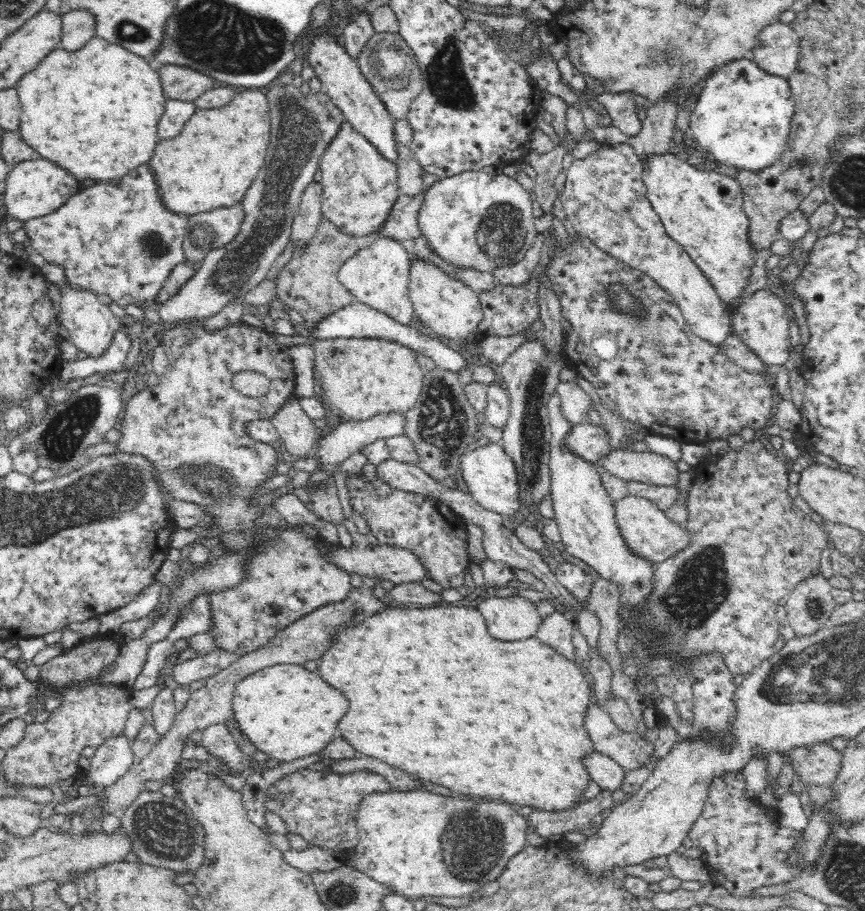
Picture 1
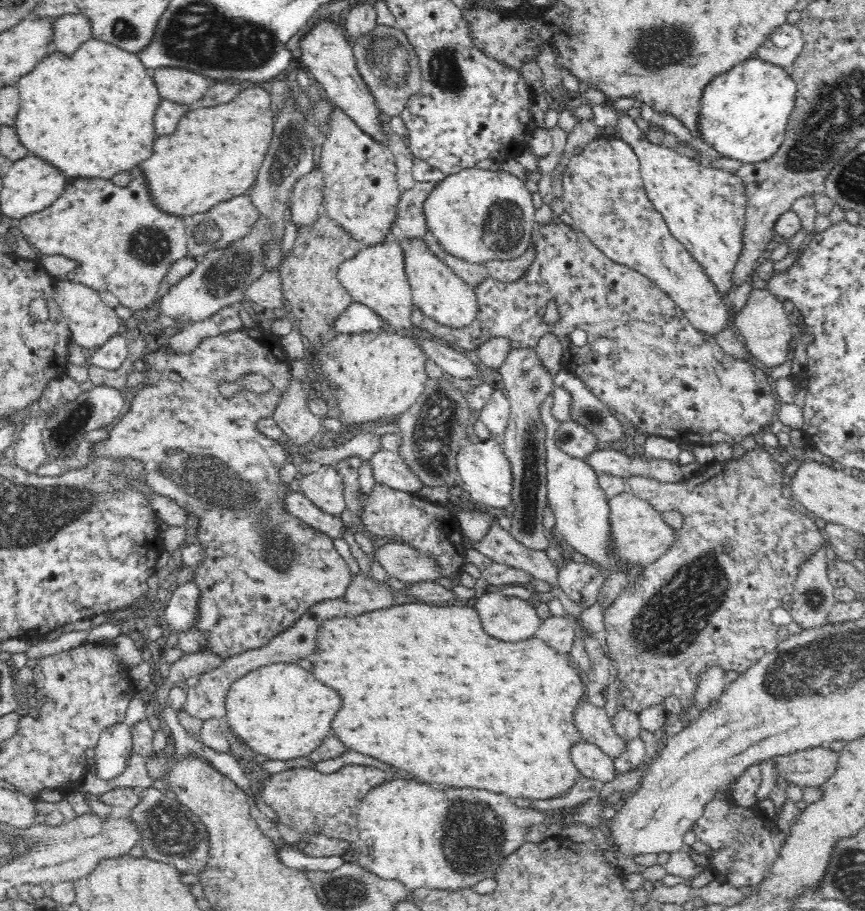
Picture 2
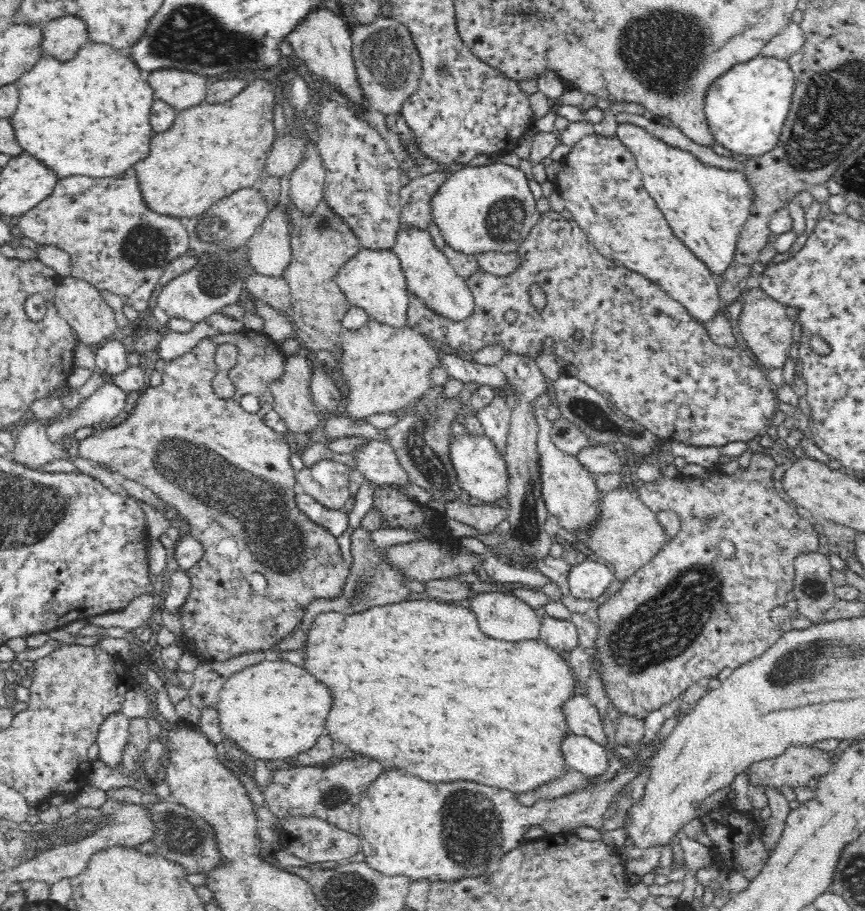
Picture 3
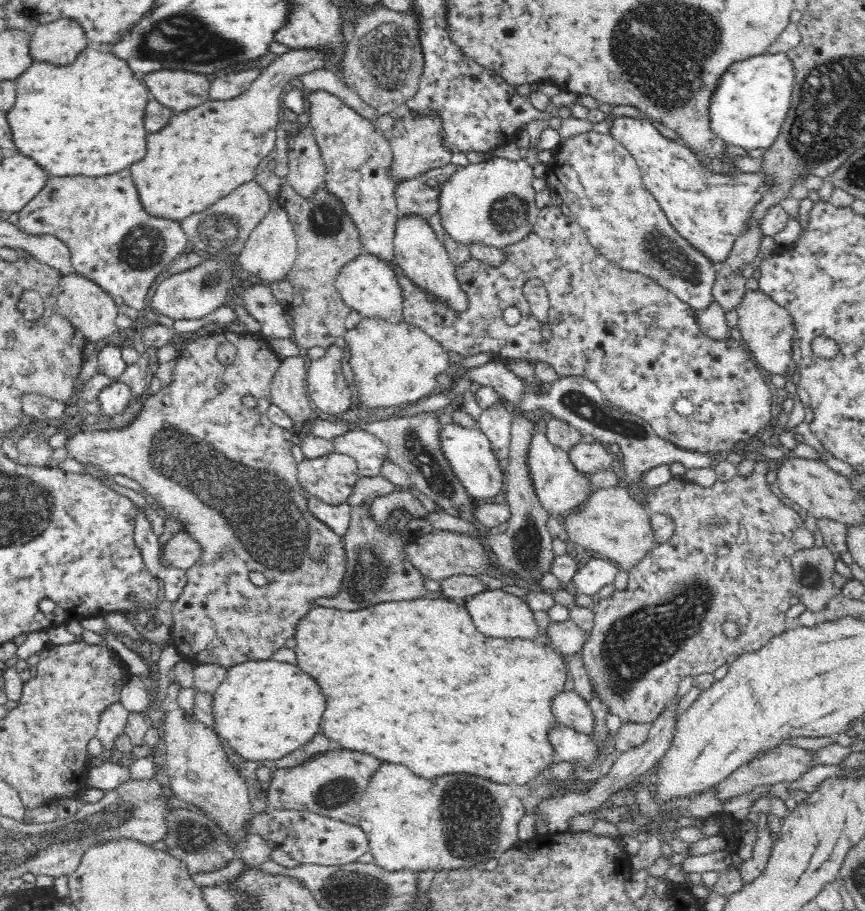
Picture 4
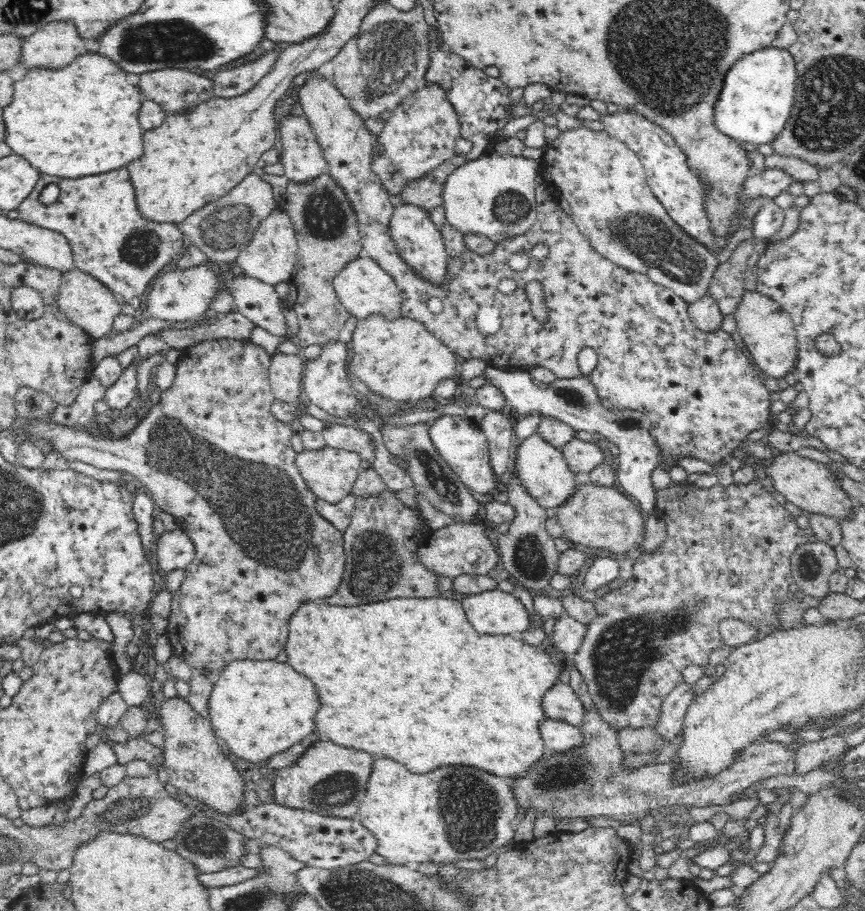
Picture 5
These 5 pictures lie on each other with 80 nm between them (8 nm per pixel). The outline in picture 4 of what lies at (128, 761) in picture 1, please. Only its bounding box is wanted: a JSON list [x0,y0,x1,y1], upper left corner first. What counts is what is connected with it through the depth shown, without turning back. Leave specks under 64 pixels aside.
[96,702,129,758]

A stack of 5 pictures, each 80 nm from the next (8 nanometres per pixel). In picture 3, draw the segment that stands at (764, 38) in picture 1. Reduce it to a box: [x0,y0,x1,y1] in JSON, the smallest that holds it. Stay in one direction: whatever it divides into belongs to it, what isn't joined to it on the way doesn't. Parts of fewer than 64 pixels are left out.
[758,22,804,61]

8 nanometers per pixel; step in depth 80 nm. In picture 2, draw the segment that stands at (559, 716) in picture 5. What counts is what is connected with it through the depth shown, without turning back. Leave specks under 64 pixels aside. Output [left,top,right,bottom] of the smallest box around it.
[574,699,630,760]

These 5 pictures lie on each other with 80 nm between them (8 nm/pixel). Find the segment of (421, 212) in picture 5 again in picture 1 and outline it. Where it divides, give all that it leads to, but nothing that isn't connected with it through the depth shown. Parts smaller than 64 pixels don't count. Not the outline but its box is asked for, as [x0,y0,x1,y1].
[409,260,484,356]

